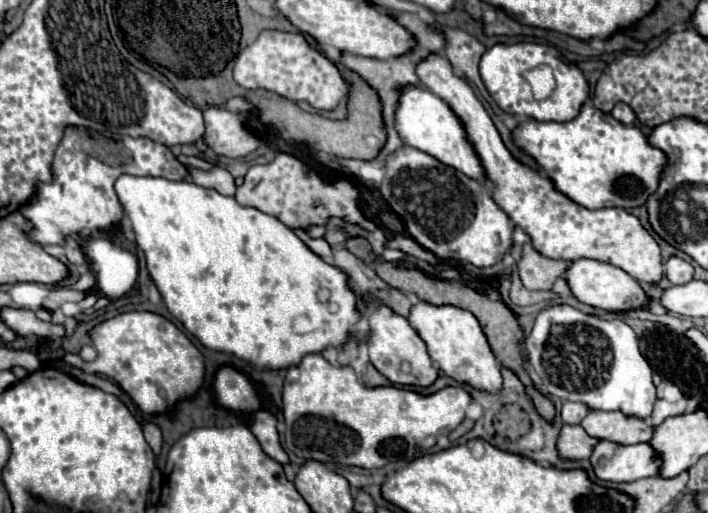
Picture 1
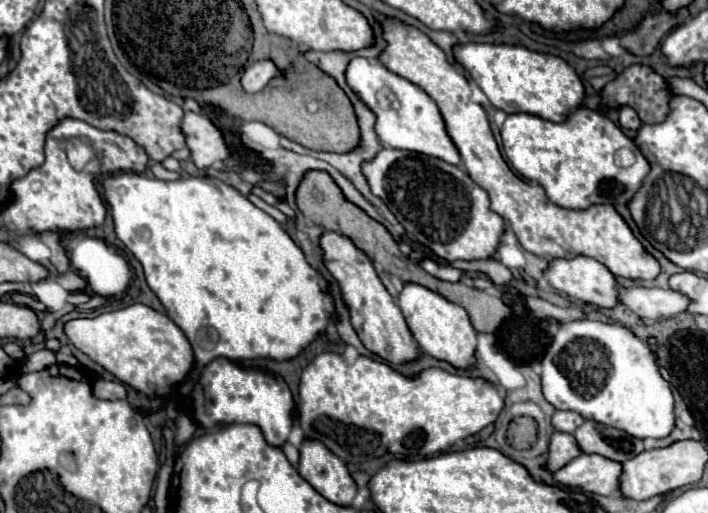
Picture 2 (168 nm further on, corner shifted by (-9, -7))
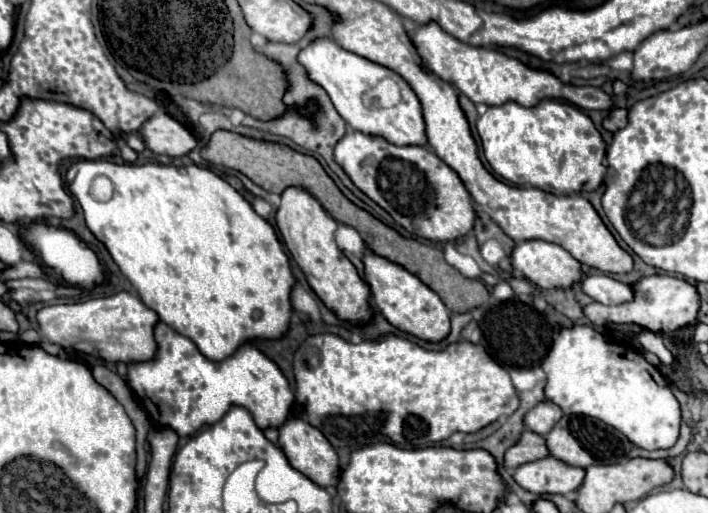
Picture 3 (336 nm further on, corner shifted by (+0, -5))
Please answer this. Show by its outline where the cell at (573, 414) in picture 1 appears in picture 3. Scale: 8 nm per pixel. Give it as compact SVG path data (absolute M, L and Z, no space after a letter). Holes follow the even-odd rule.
M539 402L525 414L523 424L527 430L545 436L549 434L553 424L557 424L559 418L561 418L561 408L557 408L553 402Z

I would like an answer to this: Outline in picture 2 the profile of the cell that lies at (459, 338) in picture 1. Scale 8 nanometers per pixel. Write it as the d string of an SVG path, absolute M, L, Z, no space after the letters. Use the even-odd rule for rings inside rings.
M404 284L404 290L398 296L398 306L408 322L408 328L416 342L420 344L422 352L430 354L436 360L444 360L452 364L456 370L472 370L476 368L476 346L478 334L470 322L466 310L458 304L452 304L444 296L418 286L418 284Z

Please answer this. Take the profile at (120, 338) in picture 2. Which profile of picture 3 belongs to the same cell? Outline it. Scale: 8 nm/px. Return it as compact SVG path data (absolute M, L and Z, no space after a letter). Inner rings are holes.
M117 292L105 298L91 298L77 304L53 304L37 312L41 338L61 348L93 354L107 362L139 362L155 356L157 344L153 328L159 316L149 310L137 296Z

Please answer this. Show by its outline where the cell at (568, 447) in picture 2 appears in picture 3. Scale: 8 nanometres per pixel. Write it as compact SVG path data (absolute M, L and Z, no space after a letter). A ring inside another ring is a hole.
M523 430L519 440L505 450L505 468L507 470L515 470L519 464L525 464L525 462L535 462L535 460L541 460L541 458L547 458L549 452L547 452L547 446L545 446L545 438L543 436L537 436L535 432L529 432L529 430Z

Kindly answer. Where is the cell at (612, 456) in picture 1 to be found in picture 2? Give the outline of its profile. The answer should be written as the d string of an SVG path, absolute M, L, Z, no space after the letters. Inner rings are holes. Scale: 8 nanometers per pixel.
M580 454L562 470L554 472L554 478L560 484L608 496L618 492L618 474L622 474L620 462L610 462L610 458L602 458L600 454Z

